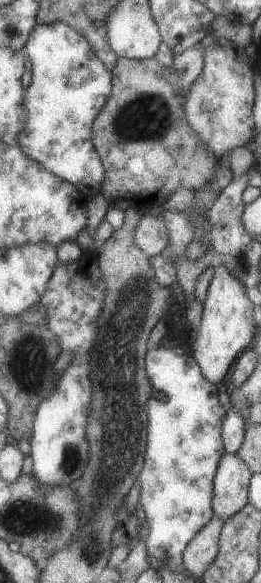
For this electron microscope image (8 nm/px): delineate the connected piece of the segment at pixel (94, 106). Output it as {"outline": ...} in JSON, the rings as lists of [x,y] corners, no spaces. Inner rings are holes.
{"outline":[[[53,22],[52,24],[36,24],[31,31],[27,39],[27,43],[23,45],[25,51],[27,51],[29,56],[29,61],[31,63],[31,82],[26,87],[25,91],[25,111],[27,111],[27,121],[23,127],[23,131],[19,133],[17,139],[17,145],[20,147],[21,151],[29,157],[29,159],[37,162],[40,166],[43,166],[50,174],[61,178],[63,181],[69,182],[71,185],[79,185],[79,187],[89,187],[89,189],[99,189],[99,185],[102,185],[104,180],[104,167],[99,159],[98,153],[95,151],[92,142],[92,123],[94,117],[99,113],[101,106],[107,101],[109,94],[111,93],[111,80],[112,73],[97,59],[97,56],[93,53],[91,47],[89,47],[88,41],[72,26],[61,22]]]}

